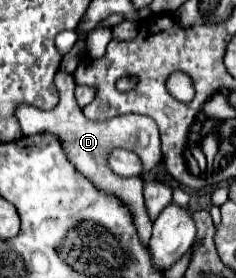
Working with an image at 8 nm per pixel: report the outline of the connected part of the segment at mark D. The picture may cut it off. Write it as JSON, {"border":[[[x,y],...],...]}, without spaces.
{"border":[[[58,71],[54,78],[55,86],[58,93],[61,93],[61,101],[55,109],[51,111],[41,111],[37,107],[29,107],[29,105],[21,105],[17,109],[17,119],[21,123],[21,131],[23,135],[35,135],[35,133],[43,133],[43,131],[51,131],[57,133],[59,139],[65,143],[67,155],[71,157],[73,165],[91,181],[95,181],[95,185],[99,185],[99,189],[121,197],[127,207],[131,209],[133,217],[135,217],[135,227],[137,233],[141,237],[141,241],[147,245],[151,239],[151,225],[153,221],[147,215],[147,207],[143,205],[143,181],[141,177],[119,177],[115,175],[109,167],[107,167],[107,157],[111,153],[111,149],[121,147],[121,149],[129,149],[133,153],[139,155],[141,163],[143,163],[143,173],[149,173],[159,161],[161,161],[161,139],[159,139],[159,129],[157,123],[147,117],[147,115],[119,115],[107,121],[91,121],[83,115],[81,107],[75,101],[75,79],[73,75]]]}

